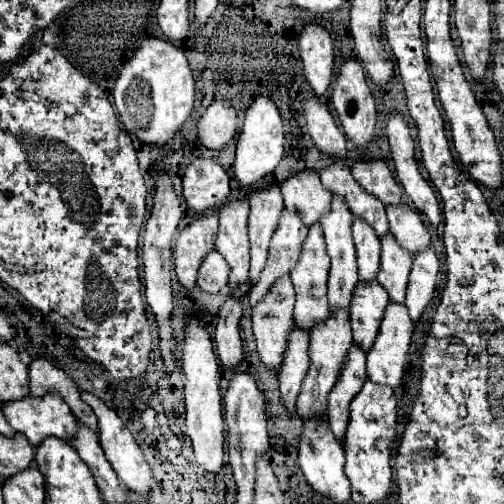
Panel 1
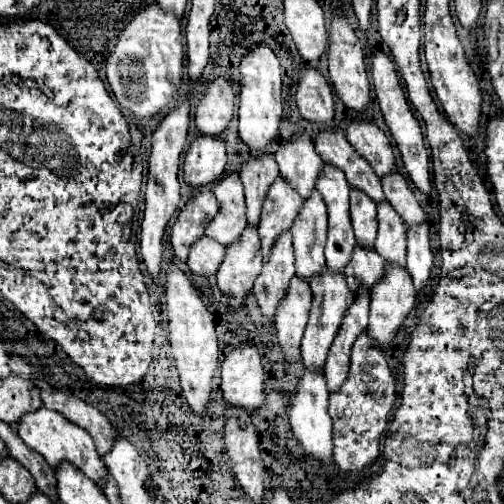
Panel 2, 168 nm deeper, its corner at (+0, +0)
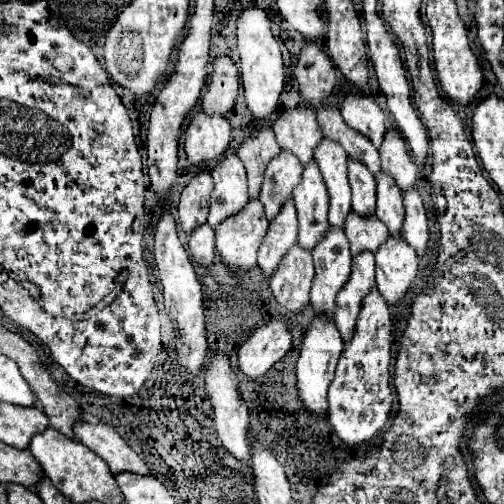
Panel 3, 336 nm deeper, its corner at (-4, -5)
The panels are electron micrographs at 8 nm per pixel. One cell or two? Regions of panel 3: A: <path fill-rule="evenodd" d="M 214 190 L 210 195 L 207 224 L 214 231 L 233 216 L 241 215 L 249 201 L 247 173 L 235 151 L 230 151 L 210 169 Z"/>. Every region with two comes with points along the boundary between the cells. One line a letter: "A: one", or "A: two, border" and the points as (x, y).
A: one

